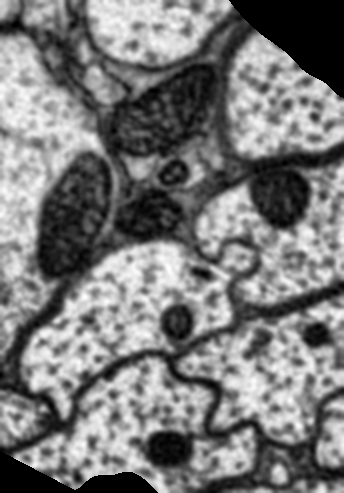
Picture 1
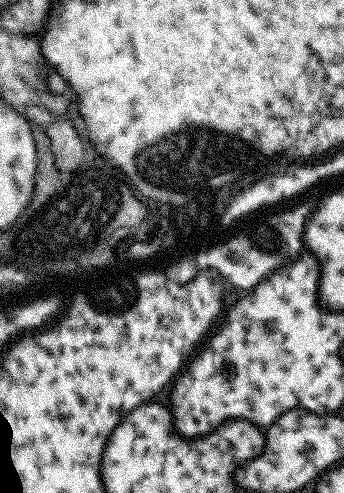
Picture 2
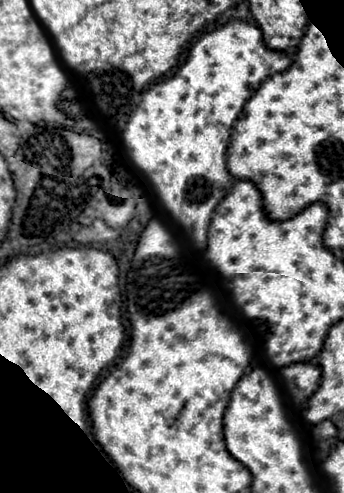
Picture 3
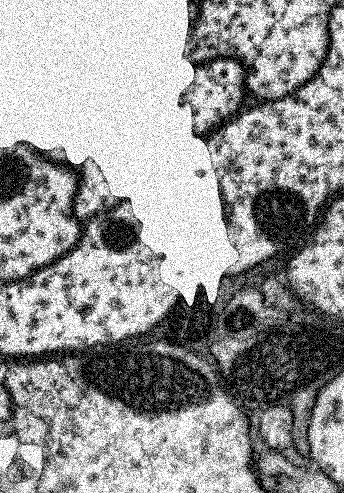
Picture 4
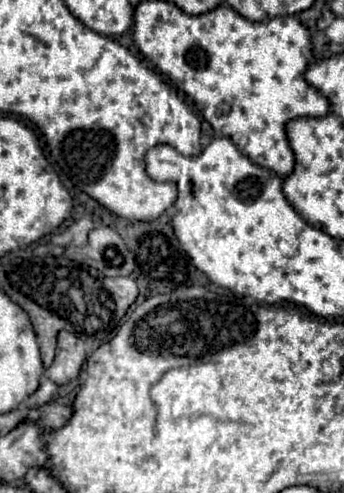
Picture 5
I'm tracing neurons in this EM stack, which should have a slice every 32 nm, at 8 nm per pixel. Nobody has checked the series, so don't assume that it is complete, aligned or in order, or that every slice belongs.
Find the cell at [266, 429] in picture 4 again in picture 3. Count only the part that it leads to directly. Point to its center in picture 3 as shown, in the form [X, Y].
[4, 136]

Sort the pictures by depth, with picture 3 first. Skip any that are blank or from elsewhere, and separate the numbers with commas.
3, 5, 1, 2, 4

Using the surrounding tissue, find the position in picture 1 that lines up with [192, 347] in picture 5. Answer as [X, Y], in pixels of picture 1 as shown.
[59, 202]

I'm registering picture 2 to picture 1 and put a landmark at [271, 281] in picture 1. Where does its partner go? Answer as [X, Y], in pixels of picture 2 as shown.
[191, 304]

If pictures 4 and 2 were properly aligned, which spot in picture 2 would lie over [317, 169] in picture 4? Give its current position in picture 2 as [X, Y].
[84, 342]

